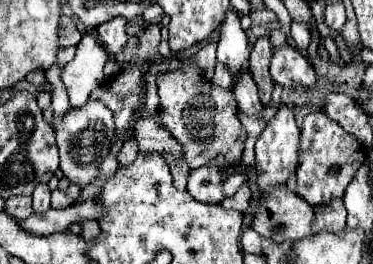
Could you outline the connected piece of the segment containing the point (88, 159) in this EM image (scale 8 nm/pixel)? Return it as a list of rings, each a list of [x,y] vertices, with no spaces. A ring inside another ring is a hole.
[[[88,100],[76,112],[66,112],[60,126],[54,122],[54,130],[56,130],[58,148],[60,148],[60,170],[62,170],[62,174],[70,180],[70,184],[84,188],[86,184],[90,184],[92,180],[98,178],[100,164],[108,156],[110,142],[112,142],[112,136],[114,136],[112,112],[104,104],[100,104],[96,100]]]

